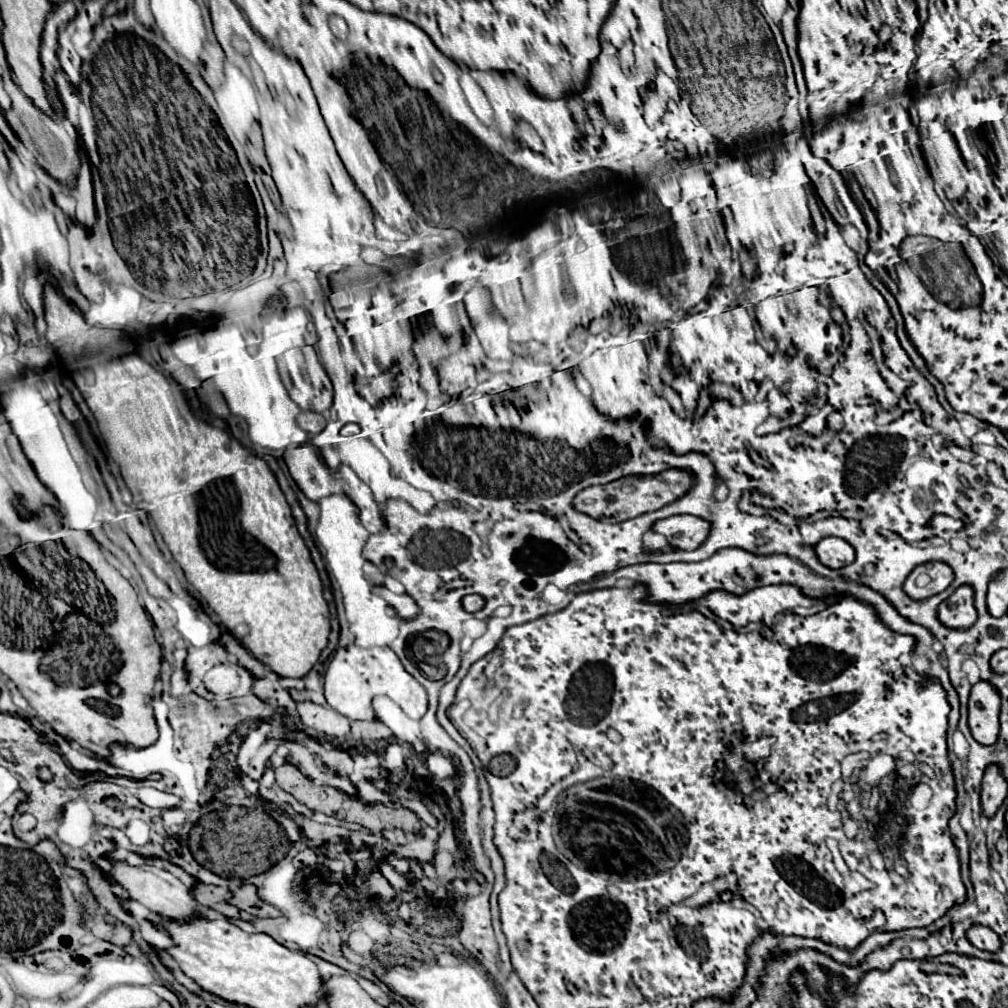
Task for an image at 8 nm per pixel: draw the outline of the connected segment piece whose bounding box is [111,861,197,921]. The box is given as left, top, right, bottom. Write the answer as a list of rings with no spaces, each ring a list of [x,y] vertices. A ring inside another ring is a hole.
[[[115,861],[113,863],[113,873],[111,873],[111,881],[121,885],[131,899],[137,899],[139,903],[143,903],[145,907],[149,907],[151,911],[159,913],[165,919],[173,919],[173,921],[189,921],[193,919],[193,915],[197,915],[197,903],[193,899],[193,891],[191,887],[183,885],[177,877],[173,877],[171,873],[153,867],[153,865],[141,865],[141,867],[129,867],[125,863]]]

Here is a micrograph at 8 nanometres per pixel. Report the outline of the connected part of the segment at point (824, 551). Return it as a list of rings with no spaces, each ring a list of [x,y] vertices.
[[[825,537],[815,547],[817,557],[823,565],[831,569],[839,569],[849,565],[855,559],[855,549],[841,537]]]

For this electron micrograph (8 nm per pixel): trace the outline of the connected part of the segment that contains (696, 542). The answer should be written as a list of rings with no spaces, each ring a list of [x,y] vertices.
[[[673,515],[657,521],[653,529],[657,533],[663,533],[673,547],[693,551],[709,537],[711,523],[695,515]]]

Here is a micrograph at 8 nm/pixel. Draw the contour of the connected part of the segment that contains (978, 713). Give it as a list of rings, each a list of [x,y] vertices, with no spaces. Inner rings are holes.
[[[979,681],[969,697],[969,727],[973,737],[983,745],[993,745],[999,733],[999,691],[989,681]]]

